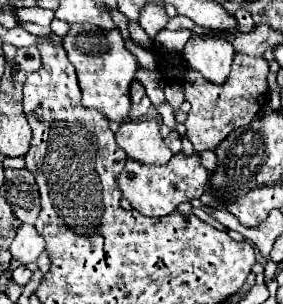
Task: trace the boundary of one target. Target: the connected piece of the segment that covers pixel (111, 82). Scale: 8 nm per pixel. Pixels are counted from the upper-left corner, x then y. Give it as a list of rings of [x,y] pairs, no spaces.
[[[84,24],[84,26],[70,26],[64,38],[64,50],[68,60],[74,64],[78,82],[82,88],[82,104],[88,108],[96,108],[108,120],[114,122],[130,122],[130,84],[134,82],[138,64],[136,58],[126,50],[124,38],[118,28],[112,32],[100,30],[98,26]]]

